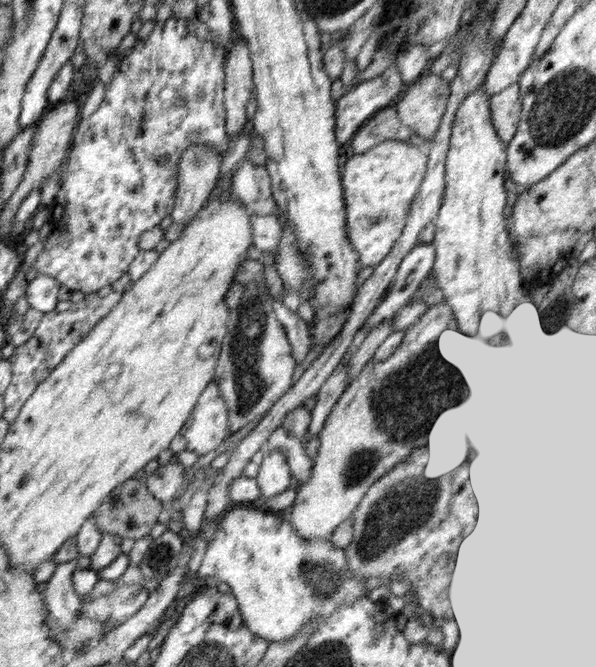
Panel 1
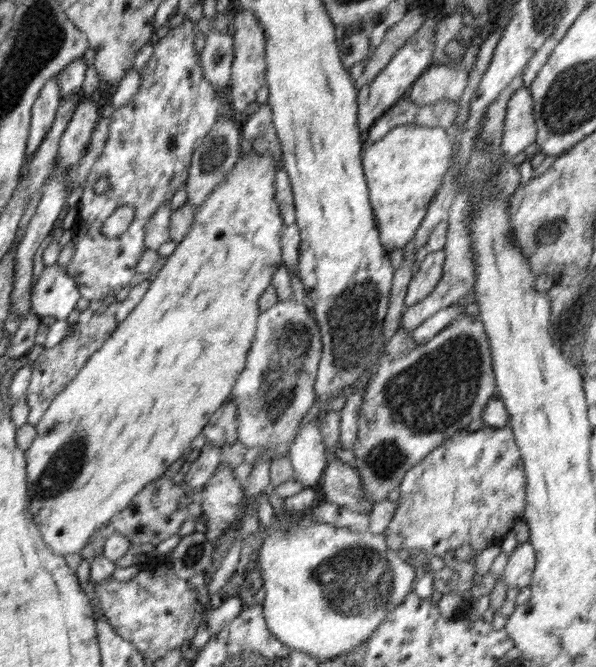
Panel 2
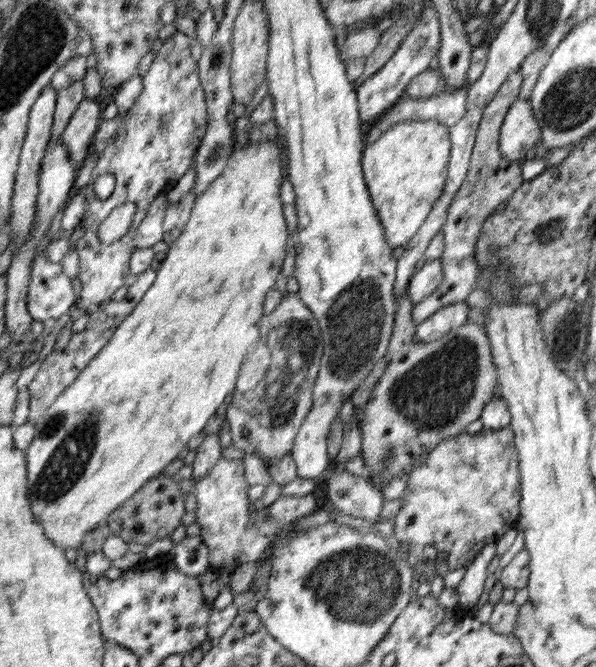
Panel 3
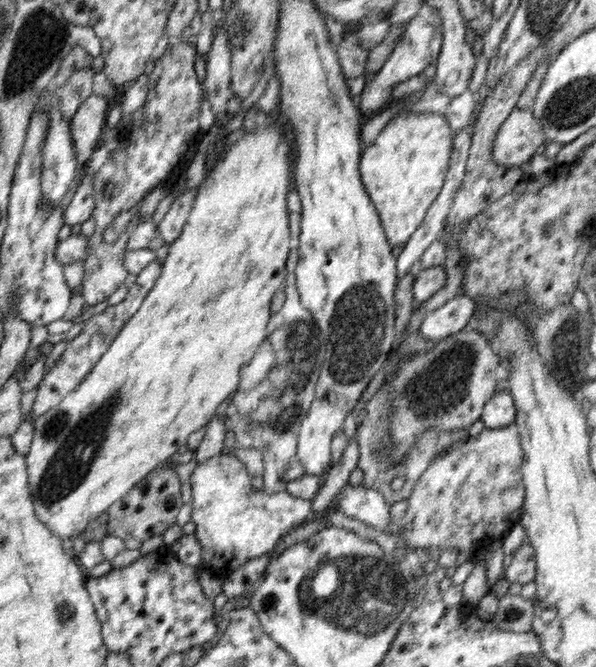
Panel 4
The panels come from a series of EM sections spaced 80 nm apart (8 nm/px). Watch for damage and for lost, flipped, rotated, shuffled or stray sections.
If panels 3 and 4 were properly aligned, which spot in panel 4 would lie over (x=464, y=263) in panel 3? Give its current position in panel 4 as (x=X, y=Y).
(x=463, y=262)

